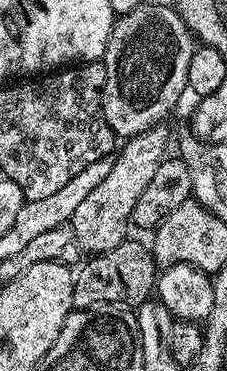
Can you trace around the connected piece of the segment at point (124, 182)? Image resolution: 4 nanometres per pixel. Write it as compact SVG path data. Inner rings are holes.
M159 123L143 134L128 137L122 143L125 145L122 148L120 145L119 151L112 157L113 165L107 178L103 178L103 182L99 182L99 186L95 186L95 190L91 190L91 194L87 194L83 202L79 202L71 227L82 253L96 254L115 250L115 246L119 246L127 238L128 232L125 231L131 228L135 202L139 202L139 194L147 190L155 170L159 170L159 166L167 158L165 147L169 144L169 132L165 127L164 123Z

